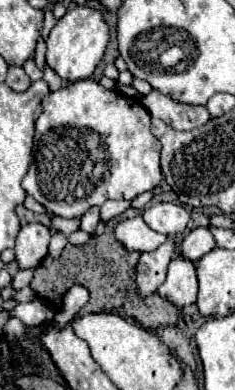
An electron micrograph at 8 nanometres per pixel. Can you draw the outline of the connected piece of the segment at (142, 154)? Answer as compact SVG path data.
M93 79L73 81L69 85L43 97L43 113L35 121L35 147L29 171L23 177L23 189L41 203L47 213L65 219L81 217L89 207L103 205L107 199L131 201L145 191L153 191L163 179L159 167L161 145L151 133L151 115L147 109L143 109L137 99L103 89Z

